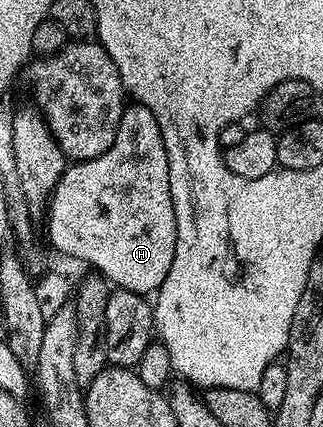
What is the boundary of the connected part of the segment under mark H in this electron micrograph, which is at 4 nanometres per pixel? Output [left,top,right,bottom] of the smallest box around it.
[48,104,177,296]

